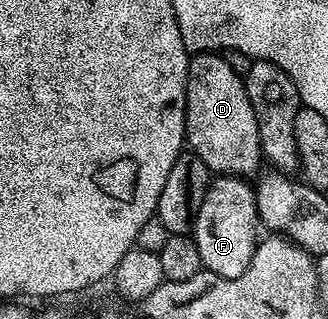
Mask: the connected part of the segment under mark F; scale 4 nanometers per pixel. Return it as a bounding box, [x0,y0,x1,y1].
[193,178,261,278]

